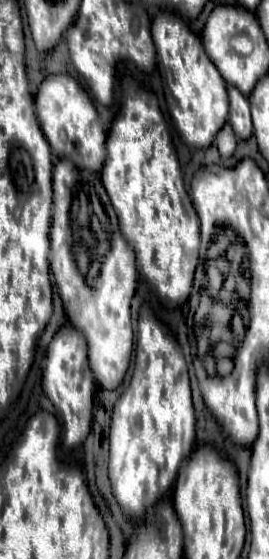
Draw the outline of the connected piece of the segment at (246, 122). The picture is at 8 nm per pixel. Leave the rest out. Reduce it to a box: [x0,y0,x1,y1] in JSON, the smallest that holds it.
[228,86,252,140]

